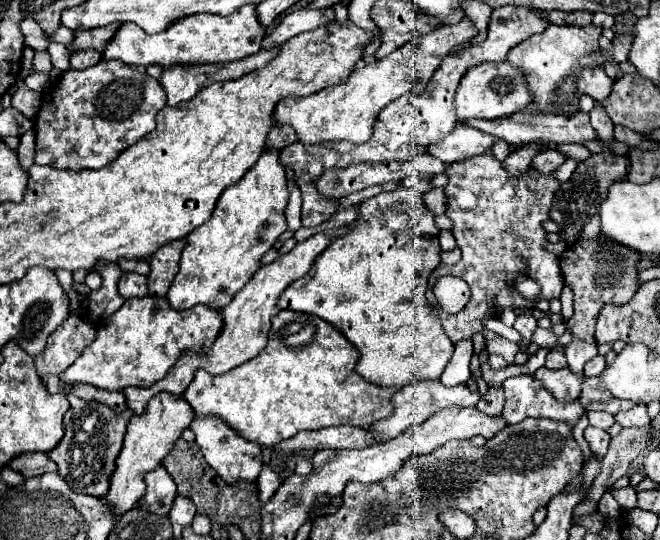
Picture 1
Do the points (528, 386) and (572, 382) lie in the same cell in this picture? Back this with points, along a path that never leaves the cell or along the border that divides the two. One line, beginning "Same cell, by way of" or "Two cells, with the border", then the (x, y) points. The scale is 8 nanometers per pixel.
Two cells, with the border (534, 375), (538, 380), (541, 380), (541, 383), (545, 384), (545, 387), (550, 392), (552, 392), (552, 394), (558, 400), (572, 401), (579, 399)

